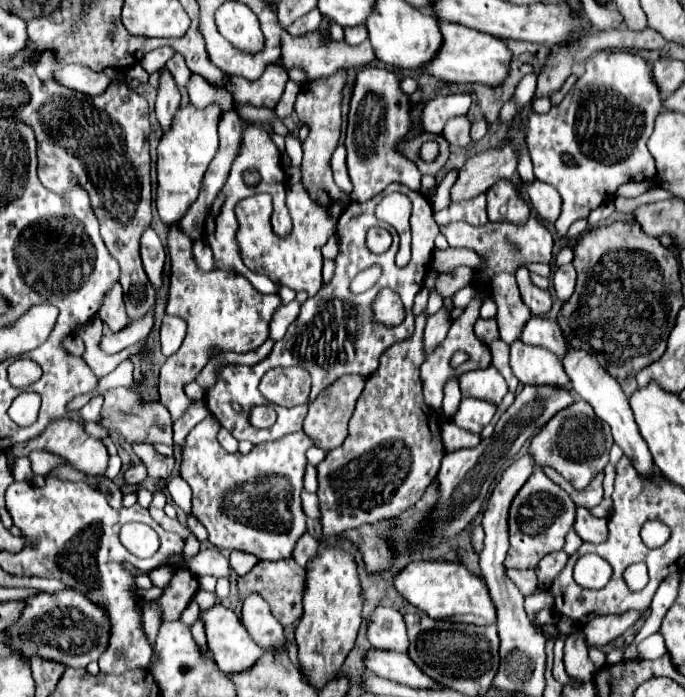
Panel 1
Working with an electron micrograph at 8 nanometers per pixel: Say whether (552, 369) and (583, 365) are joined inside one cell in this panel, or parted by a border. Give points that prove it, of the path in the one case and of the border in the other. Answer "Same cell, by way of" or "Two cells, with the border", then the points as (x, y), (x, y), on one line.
Two cells, with the border (563, 358), (564, 369), (566, 370), (566, 373), (568, 374), (568, 377), (571, 381), (571, 391)

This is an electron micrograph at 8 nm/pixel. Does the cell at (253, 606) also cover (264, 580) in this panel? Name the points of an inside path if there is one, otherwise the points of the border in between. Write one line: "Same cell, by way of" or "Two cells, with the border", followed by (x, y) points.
Two cells, with the border (244, 600), (253, 592), (258, 592), (269, 603), (272, 615), (280, 621), (283, 628)

